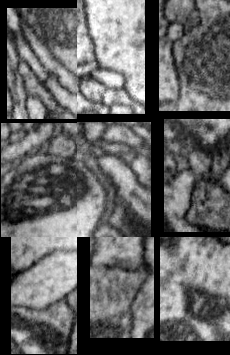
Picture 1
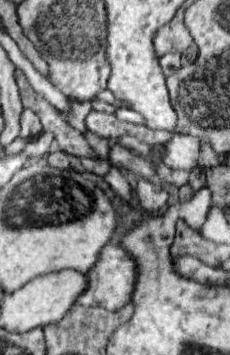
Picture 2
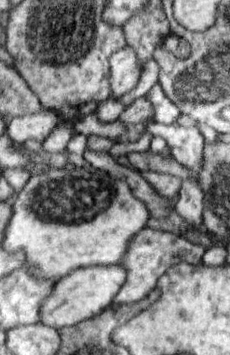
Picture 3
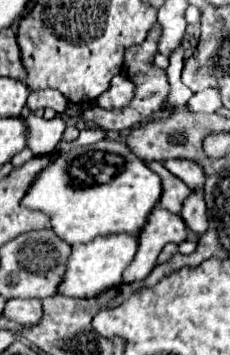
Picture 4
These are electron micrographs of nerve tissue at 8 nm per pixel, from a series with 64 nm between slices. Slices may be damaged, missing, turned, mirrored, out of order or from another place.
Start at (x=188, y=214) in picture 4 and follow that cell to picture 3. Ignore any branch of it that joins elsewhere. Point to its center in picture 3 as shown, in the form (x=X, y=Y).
(x=190, y=206)

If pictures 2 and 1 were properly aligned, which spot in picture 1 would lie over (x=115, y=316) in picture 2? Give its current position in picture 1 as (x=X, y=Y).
(x=135, y=275)

